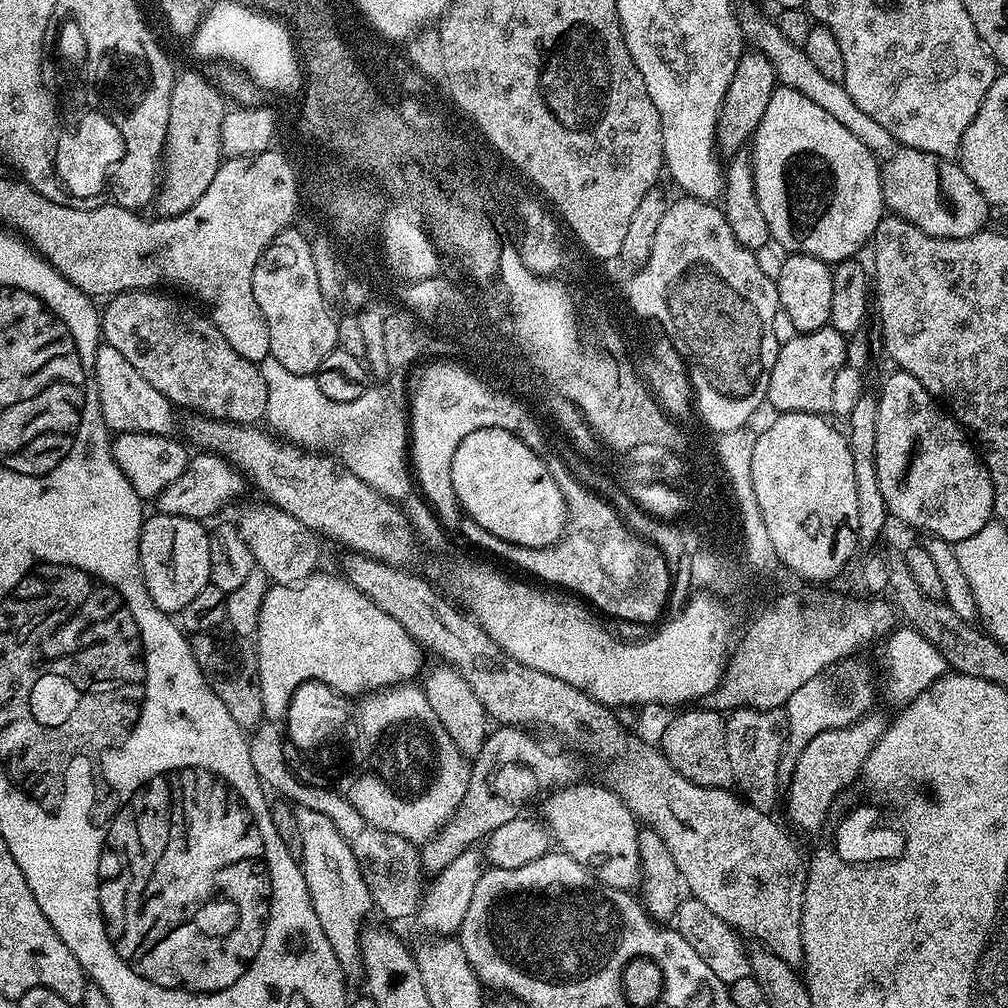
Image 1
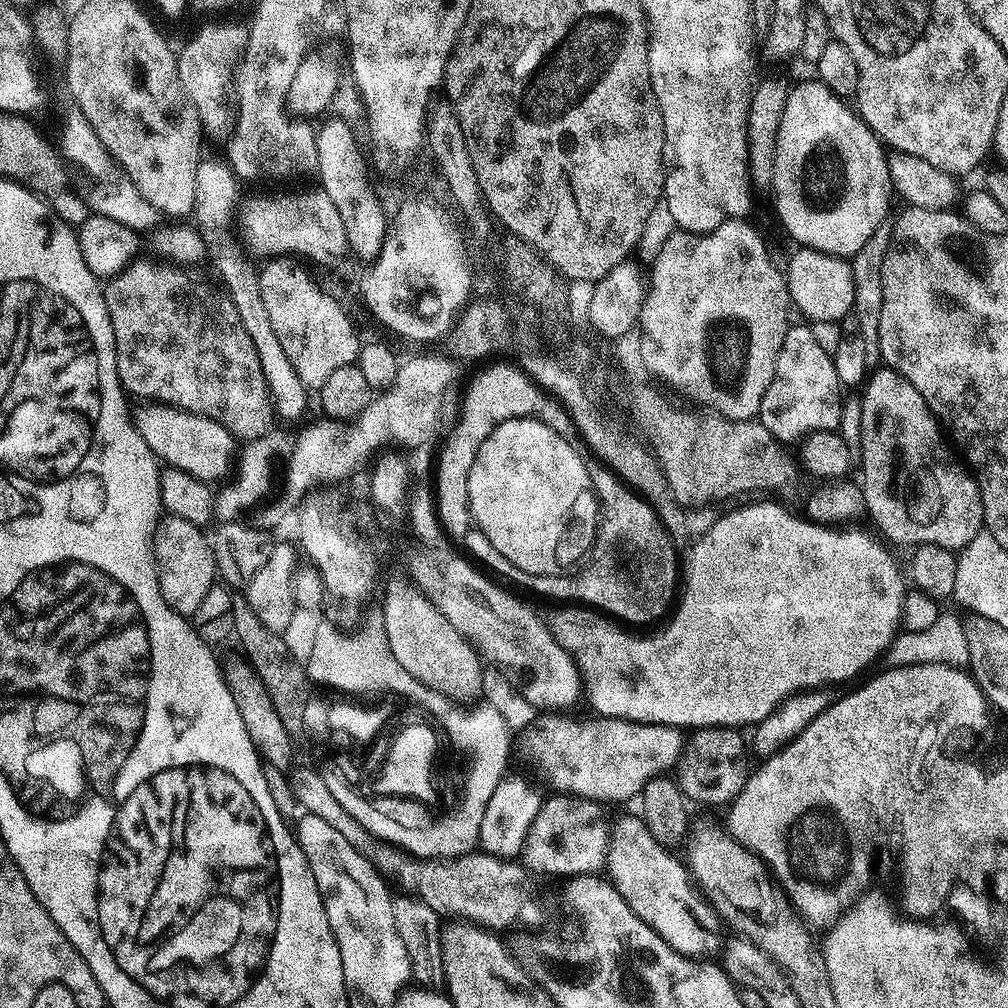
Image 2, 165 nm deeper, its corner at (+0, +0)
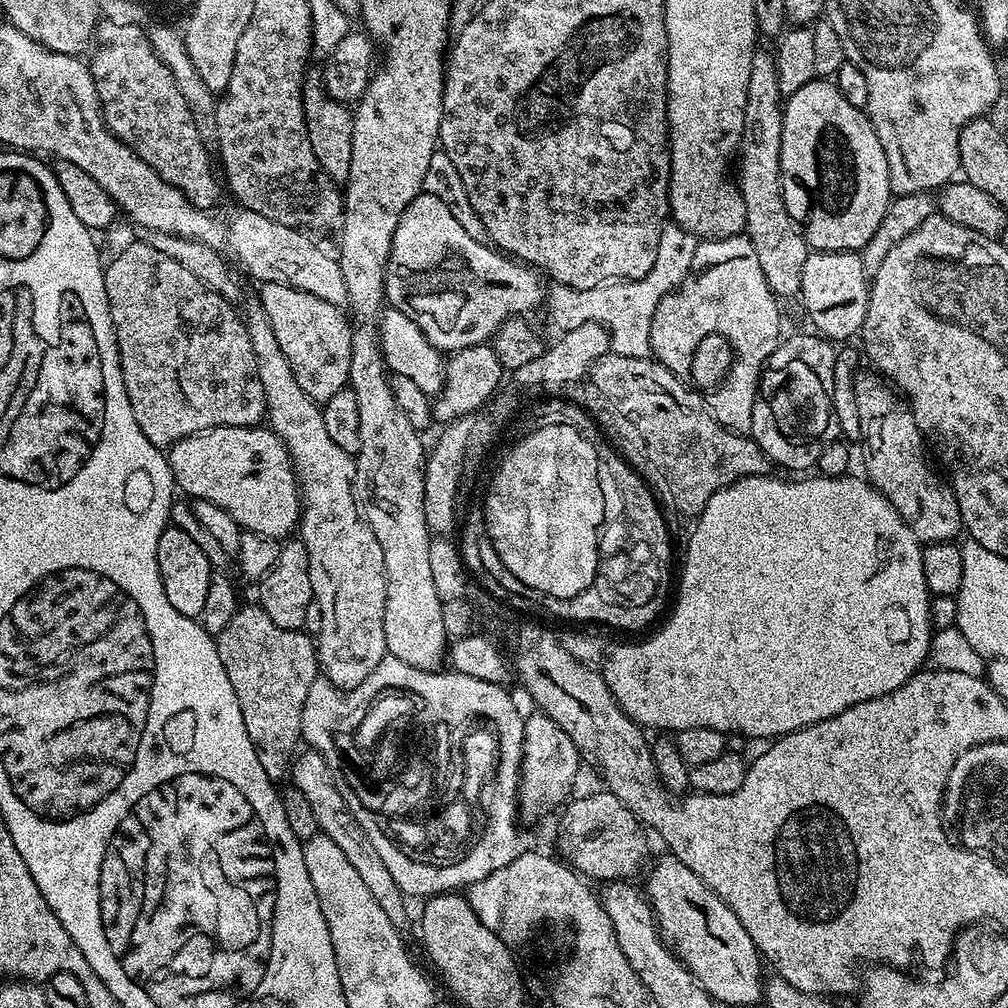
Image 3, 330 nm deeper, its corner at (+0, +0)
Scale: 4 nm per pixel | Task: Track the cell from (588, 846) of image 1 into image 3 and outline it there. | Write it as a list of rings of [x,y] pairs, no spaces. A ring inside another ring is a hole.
[[[664,854],[648,876],[646,895],[649,904],[652,905],[652,913],[656,916],[661,937],[671,945],[676,955],[695,974],[697,982],[708,991],[713,1000],[721,1005],[761,1003],[765,985],[762,976],[760,980],[761,953],[750,938],[746,926],[742,926],[738,914],[734,914],[731,906],[710,885],[702,882],[702,878],[698,878],[698,874],[690,870],[690,866],[683,864],[677,856]]]

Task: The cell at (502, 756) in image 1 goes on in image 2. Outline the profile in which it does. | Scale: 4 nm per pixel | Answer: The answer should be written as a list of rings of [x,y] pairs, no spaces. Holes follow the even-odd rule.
[[[552,710],[540,714],[533,724],[528,724],[520,732],[520,740],[515,741],[515,751],[528,756],[532,768],[552,787],[556,794],[581,796],[595,800],[601,805],[616,804],[619,800],[639,797],[640,792],[654,778],[671,773],[680,761],[684,748],[685,733],[672,724],[639,724],[633,720],[619,720],[613,716],[593,715],[593,720],[575,720],[572,714],[561,714]]]

